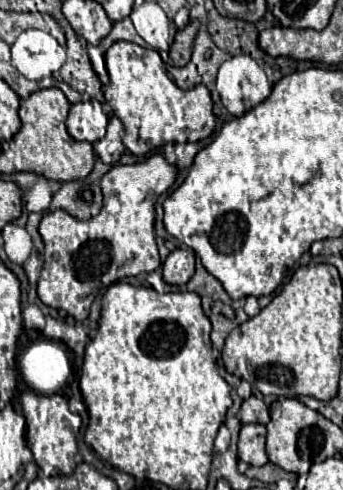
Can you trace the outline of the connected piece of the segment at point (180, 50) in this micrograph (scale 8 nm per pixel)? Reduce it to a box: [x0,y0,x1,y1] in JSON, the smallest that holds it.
[170,20,200,66]

